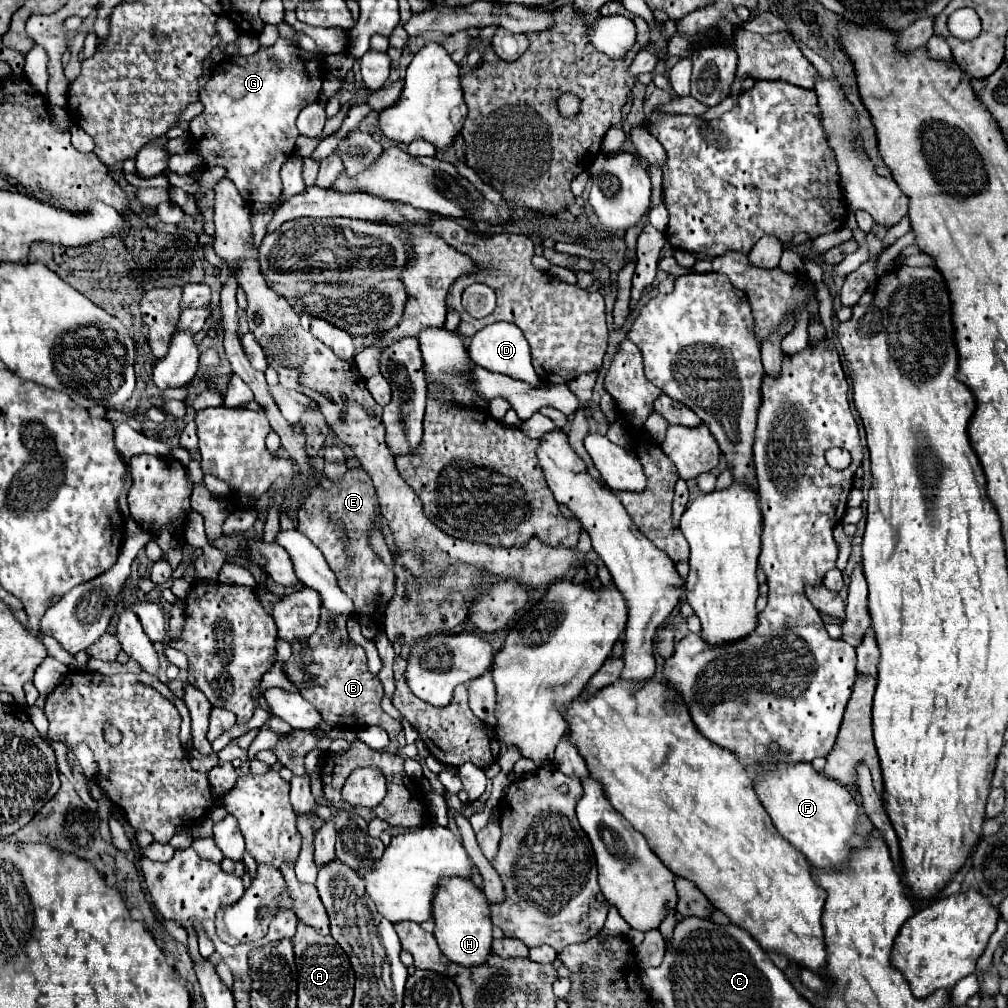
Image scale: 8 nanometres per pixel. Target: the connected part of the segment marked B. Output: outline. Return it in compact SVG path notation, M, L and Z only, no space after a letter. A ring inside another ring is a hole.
M321 607L321 623L319 623L317 631L307 639L313 661L303 663L301 661L303 645L301 643L291 643L293 657L287 661L287 665L283 669L287 669L289 681L293 685L297 685L297 687L301 687L301 673L317 677L317 685L311 691L305 691L303 697L307 697L307 701L315 705L315 709L321 713L323 721L329 727L341 727L341 729L353 729L355 731L355 729L365 727L365 725L377 725L377 727L381 727L385 731L395 731L395 737L399 737L399 733L403 731L401 723L395 721L393 717L389 717L381 709L383 685L381 685L379 677L369 671L365 649L355 645L349 639L347 631L348 619L343 615L335 614L331 617L331 611ZM329 621L335 623L333 629L329 628Z

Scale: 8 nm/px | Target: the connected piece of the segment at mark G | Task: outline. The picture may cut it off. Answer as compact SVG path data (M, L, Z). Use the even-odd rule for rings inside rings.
M279 37L275 45L261 47L249 57L227 57L211 73L209 83L201 91L205 111L191 121L191 145L205 157L203 167L221 165L235 183L241 197L249 203L273 203L281 195L281 165L295 153L299 131L295 119L309 101L319 101L325 77L325 53L309 53L289 39Z

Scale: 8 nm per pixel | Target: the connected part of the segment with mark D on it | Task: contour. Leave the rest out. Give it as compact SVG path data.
M493 323L493 325L485 325L481 331L477 331L471 339L471 345L467 347L469 351L469 357L475 365L479 367L485 367L489 371L495 371L495 373L503 373L503 375L509 375L513 379L519 379L519 381L525 381L529 383L531 387L539 387L541 381L531 365L531 355L529 355L529 343L527 339L523 337L521 329L517 329L513 323Z

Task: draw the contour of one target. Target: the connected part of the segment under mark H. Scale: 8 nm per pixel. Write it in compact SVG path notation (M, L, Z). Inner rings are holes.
M461 877L443 879L433 899L433 919L435 919L435 939L439 943L439 949L447 955L447 959L463 967L477 967L487 961L493 943L491 911L483 891L477 889L473 881Z

